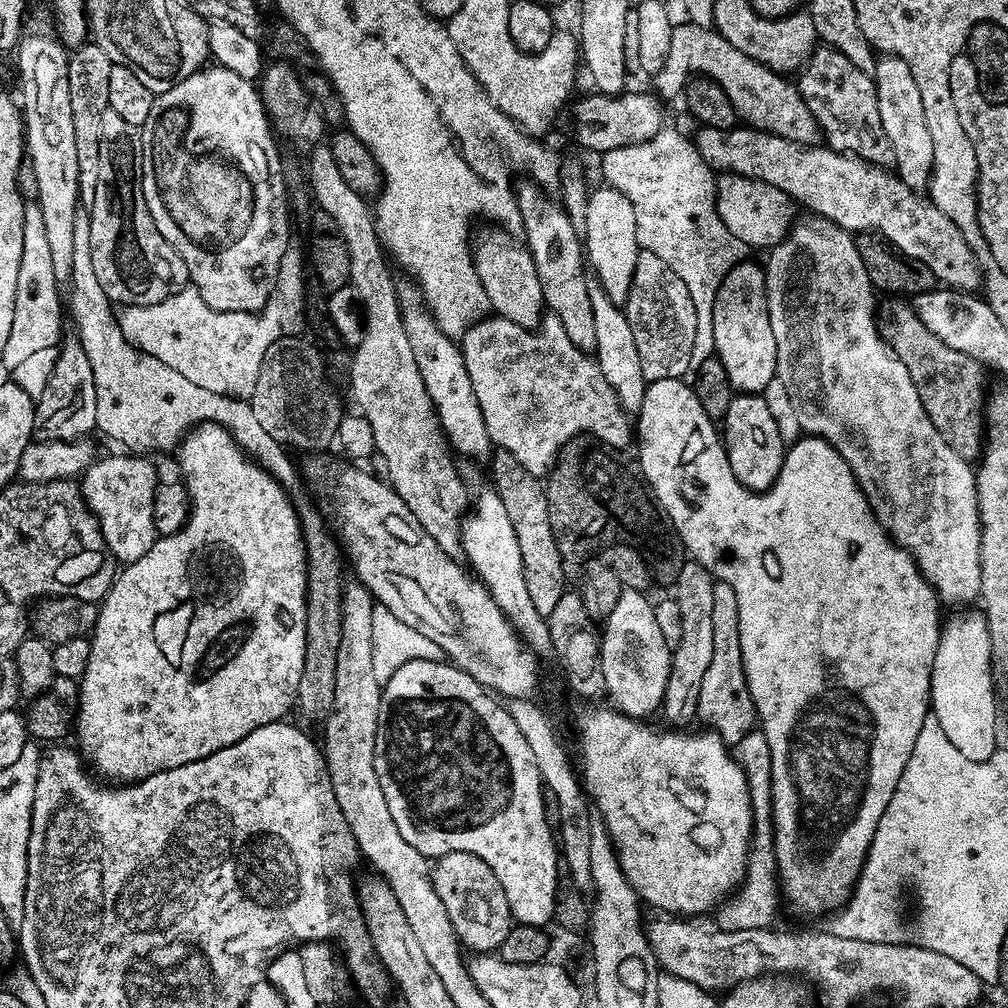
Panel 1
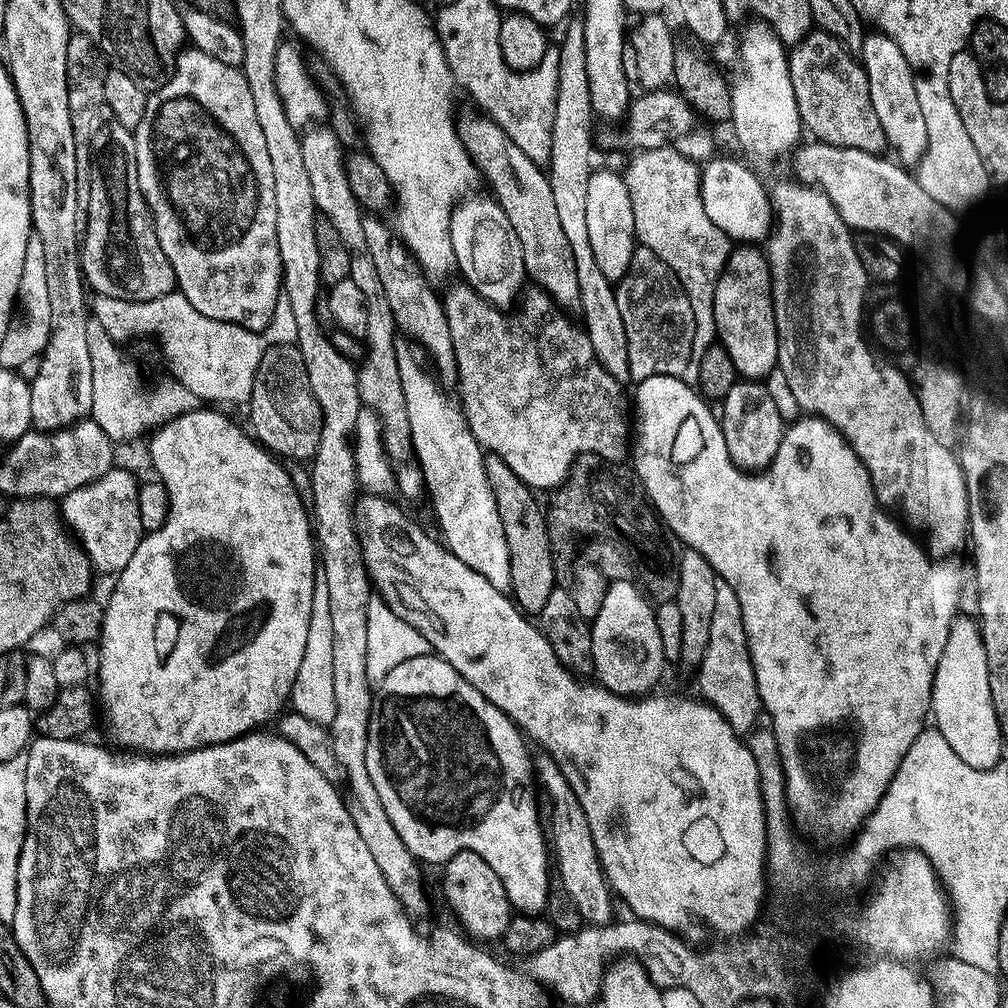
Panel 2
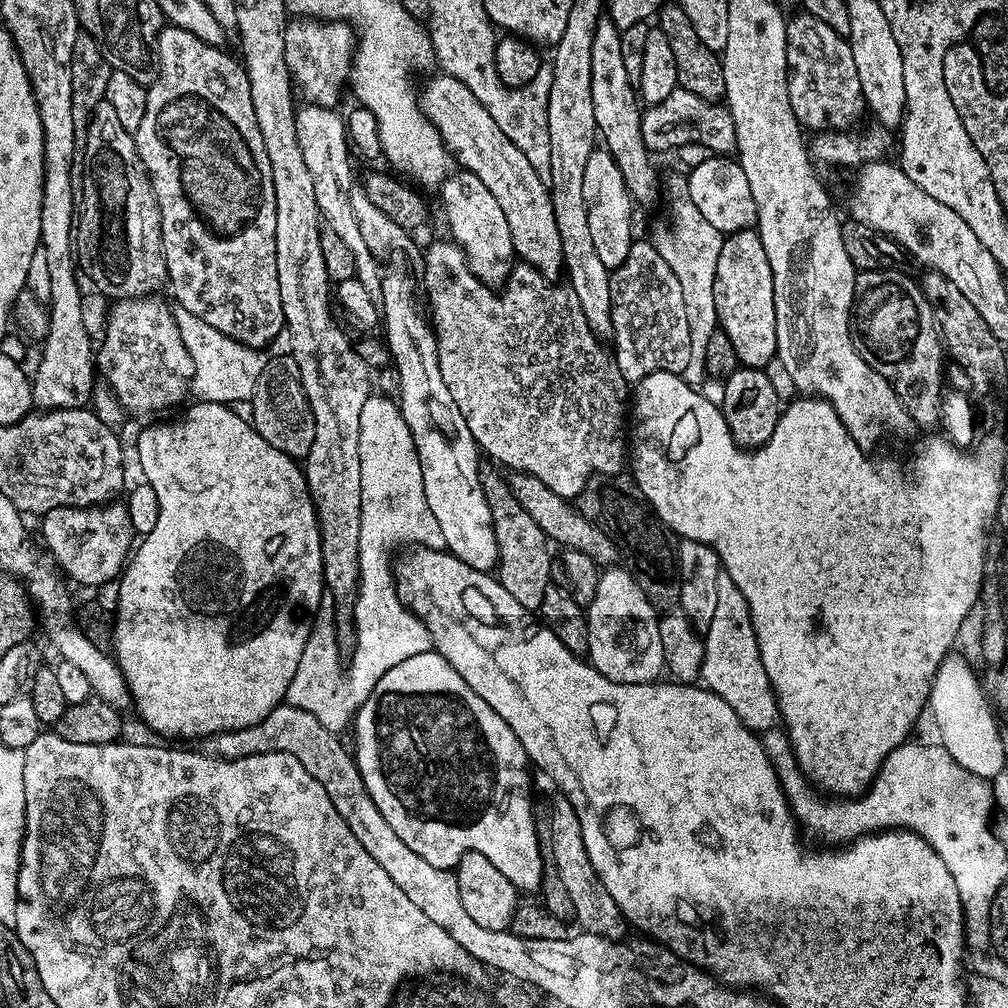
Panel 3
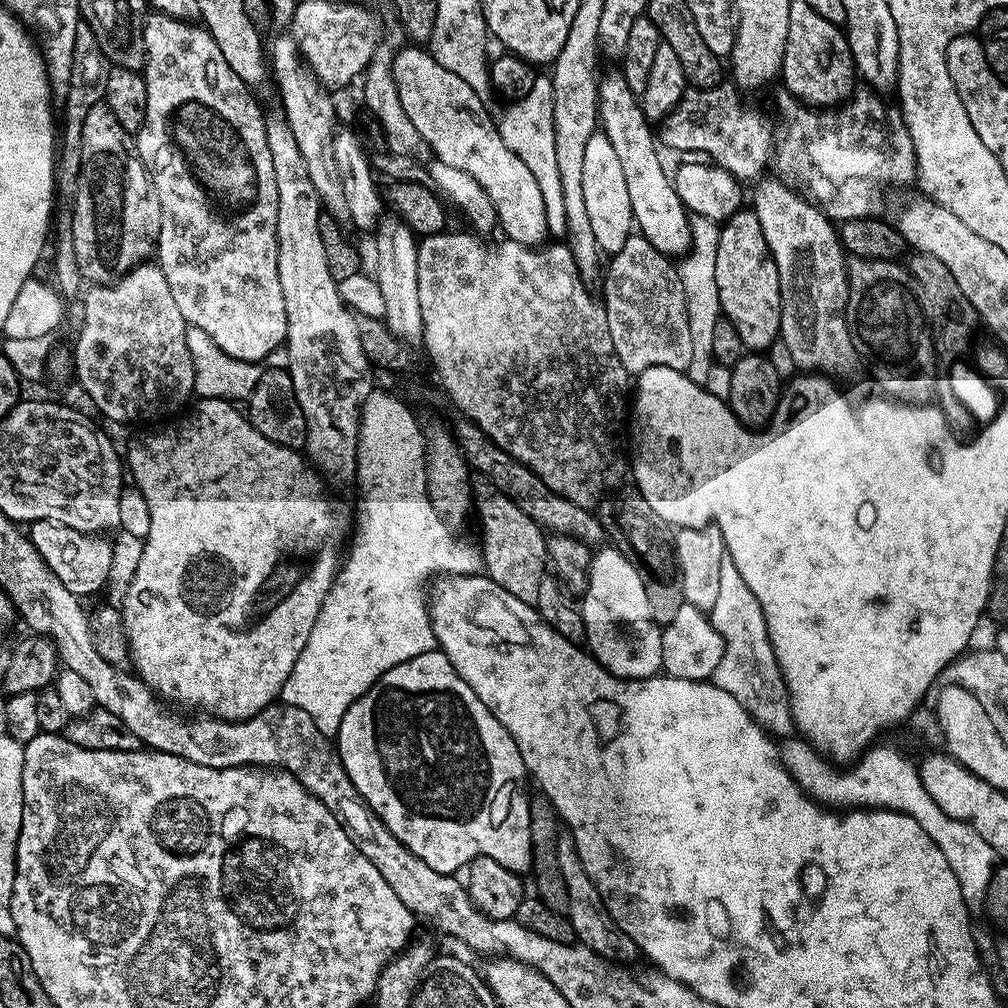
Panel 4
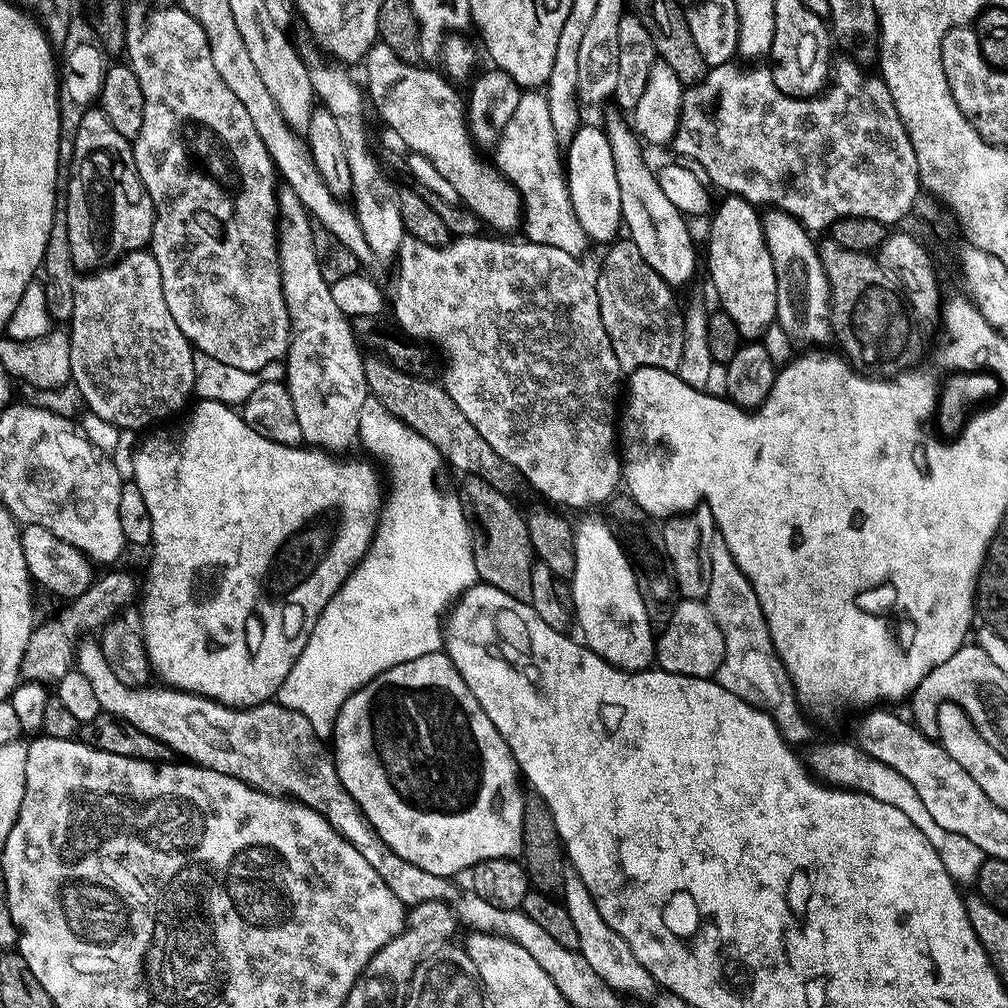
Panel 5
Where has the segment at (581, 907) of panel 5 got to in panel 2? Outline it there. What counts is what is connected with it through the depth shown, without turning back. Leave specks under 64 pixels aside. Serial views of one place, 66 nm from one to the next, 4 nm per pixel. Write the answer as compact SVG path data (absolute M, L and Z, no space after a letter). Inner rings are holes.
M541 755L541 760L537 759L534 764L534 772L544 783L544 788L548 791L548 796L552 799L552 832L550 828L550 848L554 853L554 868L560 871L559 887L566 890L566 894L578 906L578 914L581 921L588 926L603 926L613 923L612 900L614 904L614 893L608 886L608 879L604 877L604 869L600 867L598 852L594 846L594 840L590 834L590 822L586 822L586 814L576 797L576 791L566 782L566 778L560 773L560 768L552 761L551 756Z

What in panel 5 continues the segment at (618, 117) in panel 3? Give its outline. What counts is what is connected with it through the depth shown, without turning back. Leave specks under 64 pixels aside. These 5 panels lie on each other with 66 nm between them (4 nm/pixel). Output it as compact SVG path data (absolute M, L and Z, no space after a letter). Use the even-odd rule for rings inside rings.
M616 124L613 128L609 127L607 129L608 141L610 142L610 150L614 154L614 168L616 173L618 174L618 188L620 193L622 194L622 214L624 215L622 224L626 229L627 235L631 238L636 246L638 246L638 250L642 254L642 258L646 258L646 262L650 262L650 266L656 271L660 277L667 282L667 284L671 284L673 286L679 286L679 284L684 284L688 279L691 278L692 275L696 272L696 244L692 241L692 232L688 229L688 224L686 221L685 213L680 212L678 210L678 206L674 206L674 202L670 202L670 198L666 198L666 194L662 190L662 186L660 185L659 175L654 171L652 172L652 168L648 165L648 160L644 157L644 149L645 145L642 143L640 136L636 134L635 131L631 127L623 128L622 125Z

